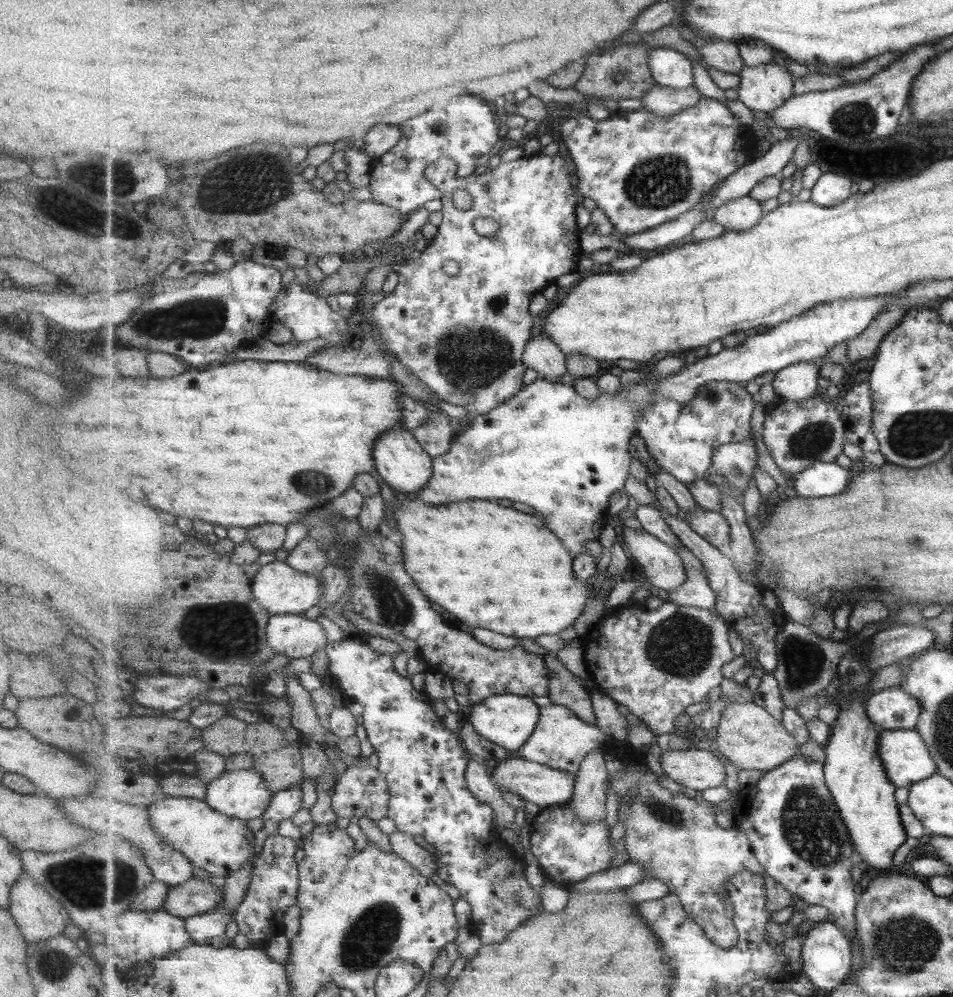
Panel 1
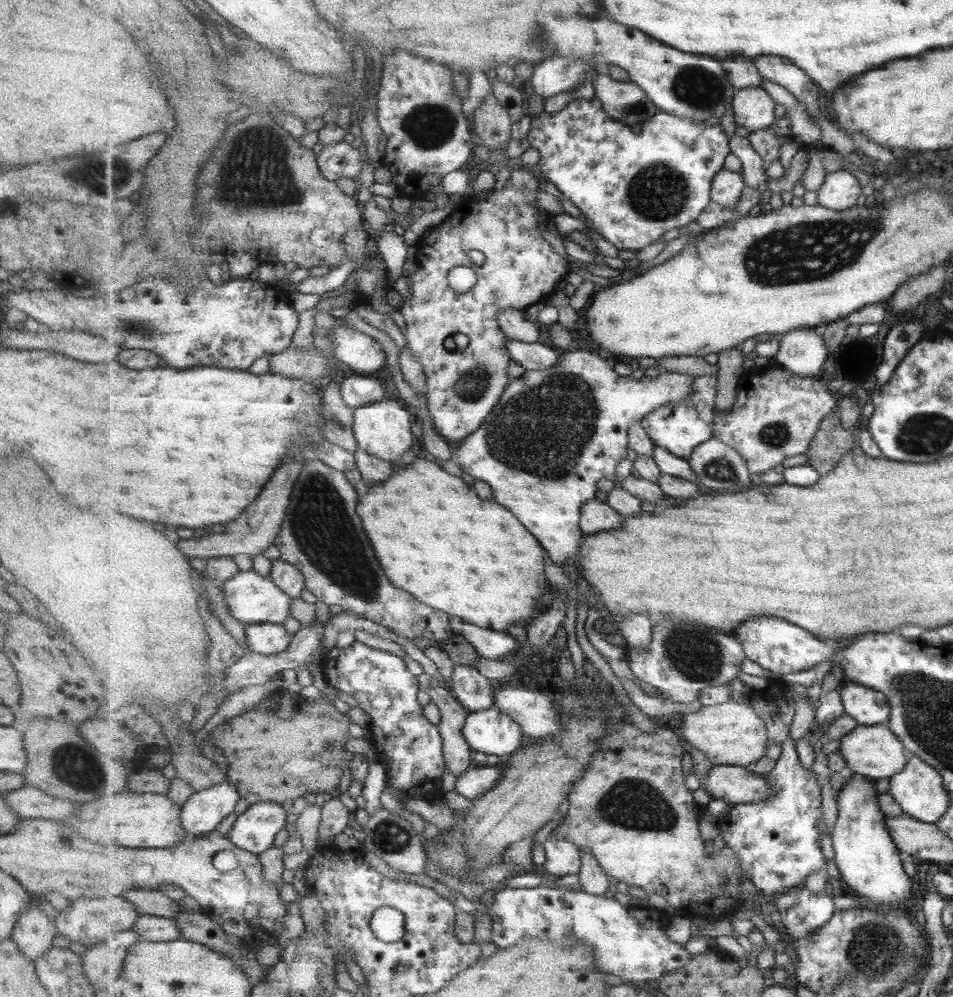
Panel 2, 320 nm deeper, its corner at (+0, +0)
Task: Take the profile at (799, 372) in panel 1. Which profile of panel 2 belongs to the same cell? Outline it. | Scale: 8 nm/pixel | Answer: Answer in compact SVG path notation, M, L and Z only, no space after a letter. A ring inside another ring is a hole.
M811 327L785 333L774 358L785 369L812 377L821 370L830 353L822 329Z

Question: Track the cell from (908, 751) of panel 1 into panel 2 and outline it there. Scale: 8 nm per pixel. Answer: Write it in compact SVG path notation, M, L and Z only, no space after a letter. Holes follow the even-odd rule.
M887 724L859 725L840 740L840 747L837 750L845 759L846 766L854 774L861 774L871 779L890 779L893 775L902 771L909 760L909 753L905 749L905 745Z

